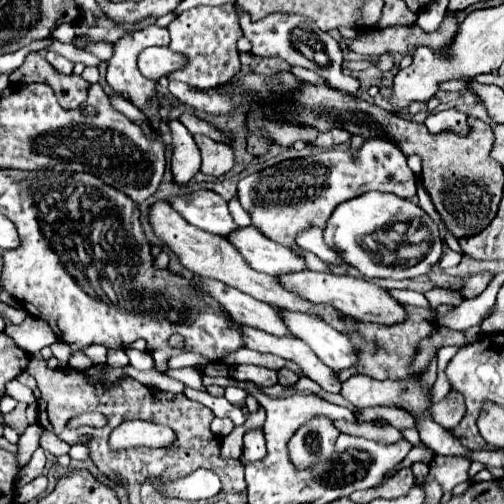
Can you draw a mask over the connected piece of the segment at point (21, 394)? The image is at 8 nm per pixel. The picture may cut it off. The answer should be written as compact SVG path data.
M12 379L6 389L8 389L10 397L14 397L14 399L20 401L20 403L26 403L26 405L34 403L34 393L32 393L32 389L28 389L26 385L22 385L18 379Z

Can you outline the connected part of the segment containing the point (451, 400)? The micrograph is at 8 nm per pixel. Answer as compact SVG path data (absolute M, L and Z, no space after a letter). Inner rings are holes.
M454 389L444 399L440 399L438 403L432 405L434 421L438 421L442 427L446 427L450 431L460 425L464 413L466 413L464 397L462 397L462 393L458 393Z

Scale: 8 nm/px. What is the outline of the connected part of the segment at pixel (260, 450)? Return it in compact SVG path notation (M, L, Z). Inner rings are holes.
M262 427L248 429L246 435L244 435L244 453L242 453L242 461L262 459L264 455L266 455L266 439L264 439Z

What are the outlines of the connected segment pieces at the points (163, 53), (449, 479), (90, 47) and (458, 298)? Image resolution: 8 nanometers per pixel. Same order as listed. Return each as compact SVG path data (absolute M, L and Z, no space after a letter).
M146 47L138 55L138 69L144 77L158 81L162 75L172 73L186 65L182 55L174 55L168 47Z
M436 455L434 461L430 463L430 473L426 481L436 479L444 491L454 489L458 483L464 483L470 479L468 469L470 469L470 457L466 455Z
M88 41L86 45L80 45L80 49L84 49L84 51L88 51L88 53L92 53L94 57L98 57L100 61L108 61L108 59L112 59L110 55L112 55L112 49L114 49L114 43L110 43L110 41Z
M432 289L426 295L428 295L432 307L438 307L441 304L459 306L463 300L462 296L452 289Z

